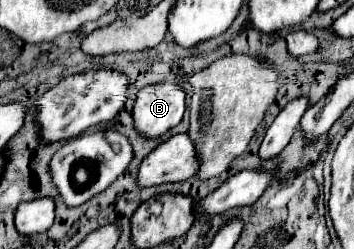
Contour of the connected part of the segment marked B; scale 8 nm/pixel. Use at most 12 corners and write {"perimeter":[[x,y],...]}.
{"perimeter":[[177,84],[139,90],[133,120],[147,138],[175,128],[185,112]]}

